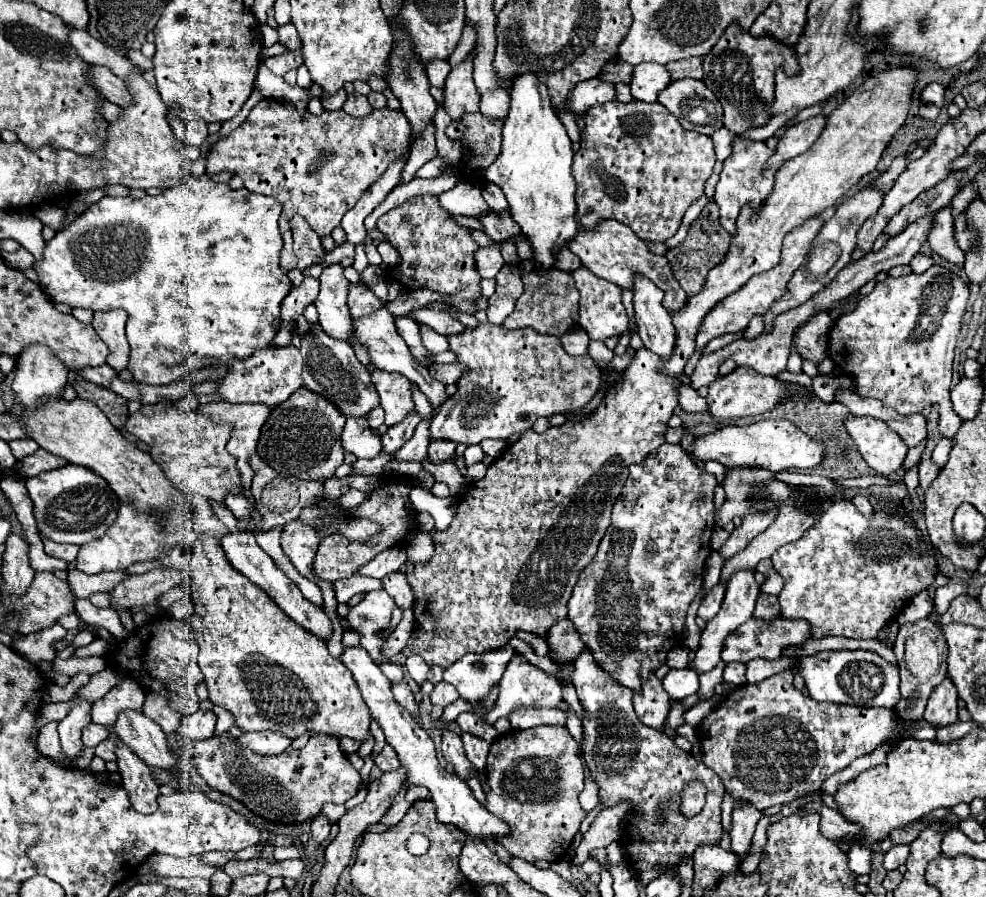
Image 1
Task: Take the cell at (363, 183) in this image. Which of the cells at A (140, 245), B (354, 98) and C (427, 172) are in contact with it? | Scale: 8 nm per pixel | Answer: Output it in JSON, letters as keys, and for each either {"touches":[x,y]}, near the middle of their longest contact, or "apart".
{"A":{"touches":[279,222]},"B":{"touches":[353,115]},"C":"apart"}

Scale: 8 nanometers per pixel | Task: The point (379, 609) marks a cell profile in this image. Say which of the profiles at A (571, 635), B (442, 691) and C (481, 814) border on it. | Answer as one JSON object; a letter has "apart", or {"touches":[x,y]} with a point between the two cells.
{"A":"apart","B":"apart","C":{"touches":[369,655]}}

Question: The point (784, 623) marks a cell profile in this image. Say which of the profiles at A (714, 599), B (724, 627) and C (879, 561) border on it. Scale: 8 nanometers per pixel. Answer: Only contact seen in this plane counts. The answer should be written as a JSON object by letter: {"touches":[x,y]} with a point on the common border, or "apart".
{"A":"apart","B":{"touches":[728,636]},"C":{"touches":[799,618]}}

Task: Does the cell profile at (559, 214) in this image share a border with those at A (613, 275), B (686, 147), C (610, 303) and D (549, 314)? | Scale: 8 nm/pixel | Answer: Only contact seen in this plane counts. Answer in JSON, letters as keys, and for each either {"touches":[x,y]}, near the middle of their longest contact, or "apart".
{"A":{"touches":[574,236]},"B":{"touches":[575,191]},"C":"apart","D":{"touches":[544,268]}}

